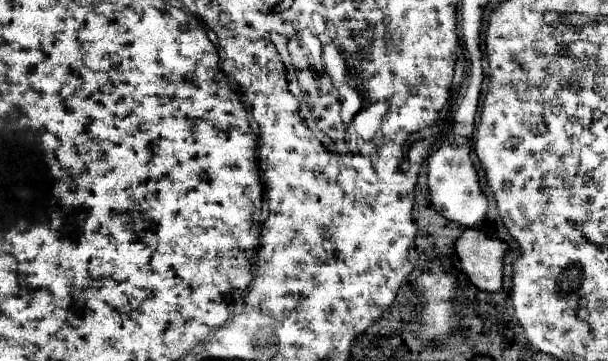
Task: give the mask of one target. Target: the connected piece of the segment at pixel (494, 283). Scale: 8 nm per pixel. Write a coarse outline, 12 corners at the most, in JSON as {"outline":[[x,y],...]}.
{"outline":[[480,229],[456,241],[462,271],[482,291],[502,289],[508,245]]}

